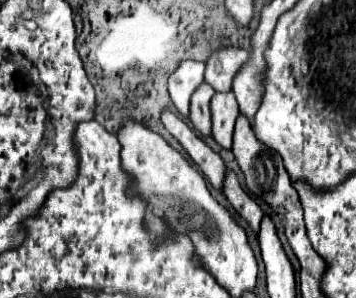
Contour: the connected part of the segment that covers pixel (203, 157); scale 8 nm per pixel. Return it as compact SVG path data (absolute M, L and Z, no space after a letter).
M169 108L163 110L161 114L163 126L179 140L179 144L185 148L189 158L197 164L197 168L211 180L211 184L221 190L223 174L225 174L225 164L219 154L215 154L191 128L185 120L181 120L177 114L173 114Z

